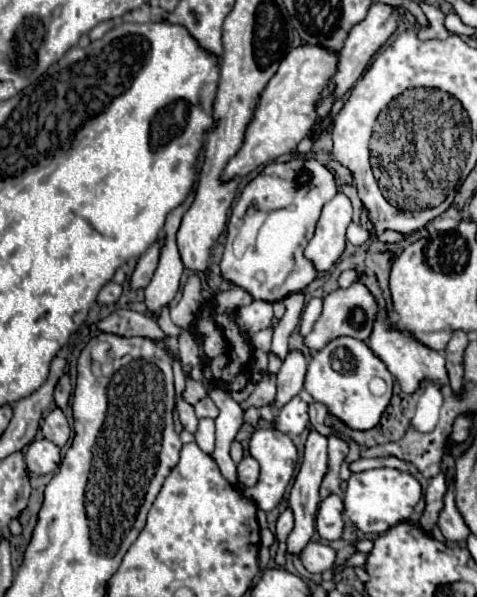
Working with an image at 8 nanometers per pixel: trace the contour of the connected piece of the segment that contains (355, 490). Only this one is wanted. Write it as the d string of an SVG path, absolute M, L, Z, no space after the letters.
M389 467L353 473L347 481L347 489L343 497L345 515L367 535L381 535L391 527L407 521L419 499L421 499L419 481L407 471L389 469Z

